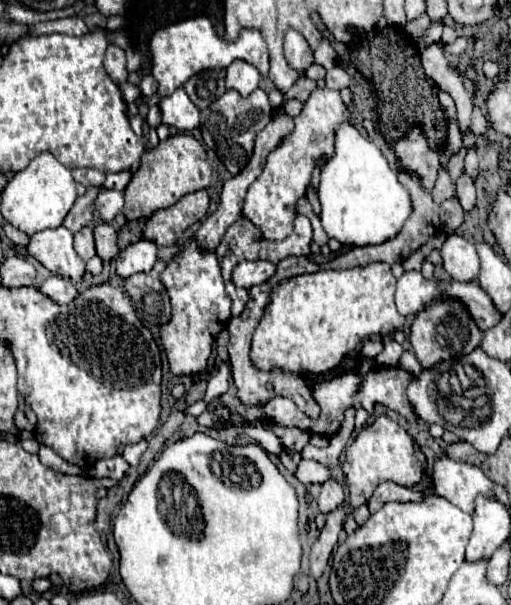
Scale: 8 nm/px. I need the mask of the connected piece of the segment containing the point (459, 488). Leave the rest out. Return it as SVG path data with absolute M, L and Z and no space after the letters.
M447 456L435 462L433 490L467 514L473 514L477 496L495 500L493 482L477 466L455 462Z

